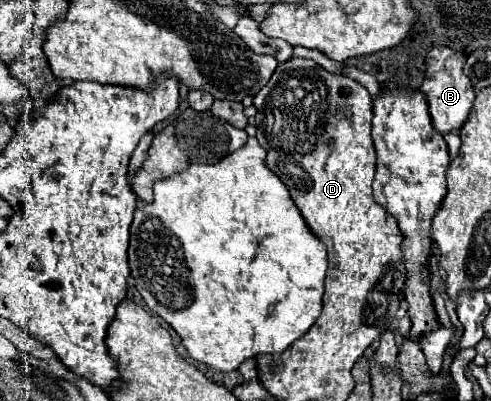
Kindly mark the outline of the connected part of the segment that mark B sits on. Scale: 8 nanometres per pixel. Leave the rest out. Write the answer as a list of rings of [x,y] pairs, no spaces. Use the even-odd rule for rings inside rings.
[[[435,47],[427,53],[427,59],[425,59],[427,69],[425,69],[425,79],[419,87],[419,91],[425,95],[427,105],[429,105],[431,123],[441,135],[461,129],[463,123],[467,121],[469,111],[475,101],[475,91],[473,91],[467,75],[463,73],[463,63],[465,63],[465,55],[457,53],[449,47]]]

